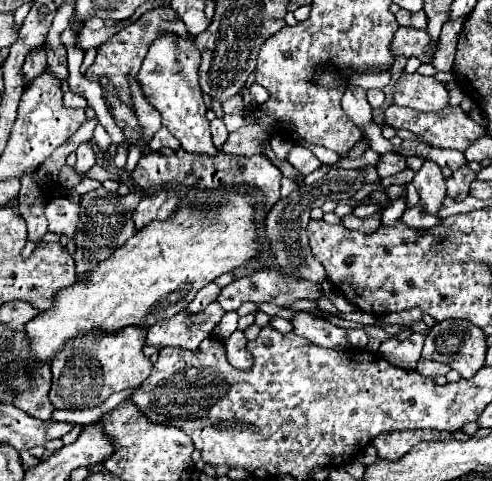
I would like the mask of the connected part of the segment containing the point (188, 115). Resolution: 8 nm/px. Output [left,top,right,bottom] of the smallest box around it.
[137,34,217,154]

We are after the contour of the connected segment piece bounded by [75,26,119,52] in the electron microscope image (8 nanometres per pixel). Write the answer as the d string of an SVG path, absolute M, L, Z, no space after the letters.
M83 26L83 28L81 28L81 32L77 34L77 42L75 42L75 46L87 52L89 48L99 48L99 46L101 46L101 44L105 44L111 36L115 36L117 32L119 32L119 28L117 28L117 26L111 26L111 28L103 26L101 30L91 30L91 28Z

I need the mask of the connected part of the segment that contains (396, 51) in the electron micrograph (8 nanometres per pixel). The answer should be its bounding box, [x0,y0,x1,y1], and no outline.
[391,28,437,64]

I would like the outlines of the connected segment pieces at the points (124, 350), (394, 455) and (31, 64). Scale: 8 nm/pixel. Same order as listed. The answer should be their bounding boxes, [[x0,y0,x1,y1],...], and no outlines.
[[49,326,151,408],[373,430,449,460],[21,52,47,84]]

